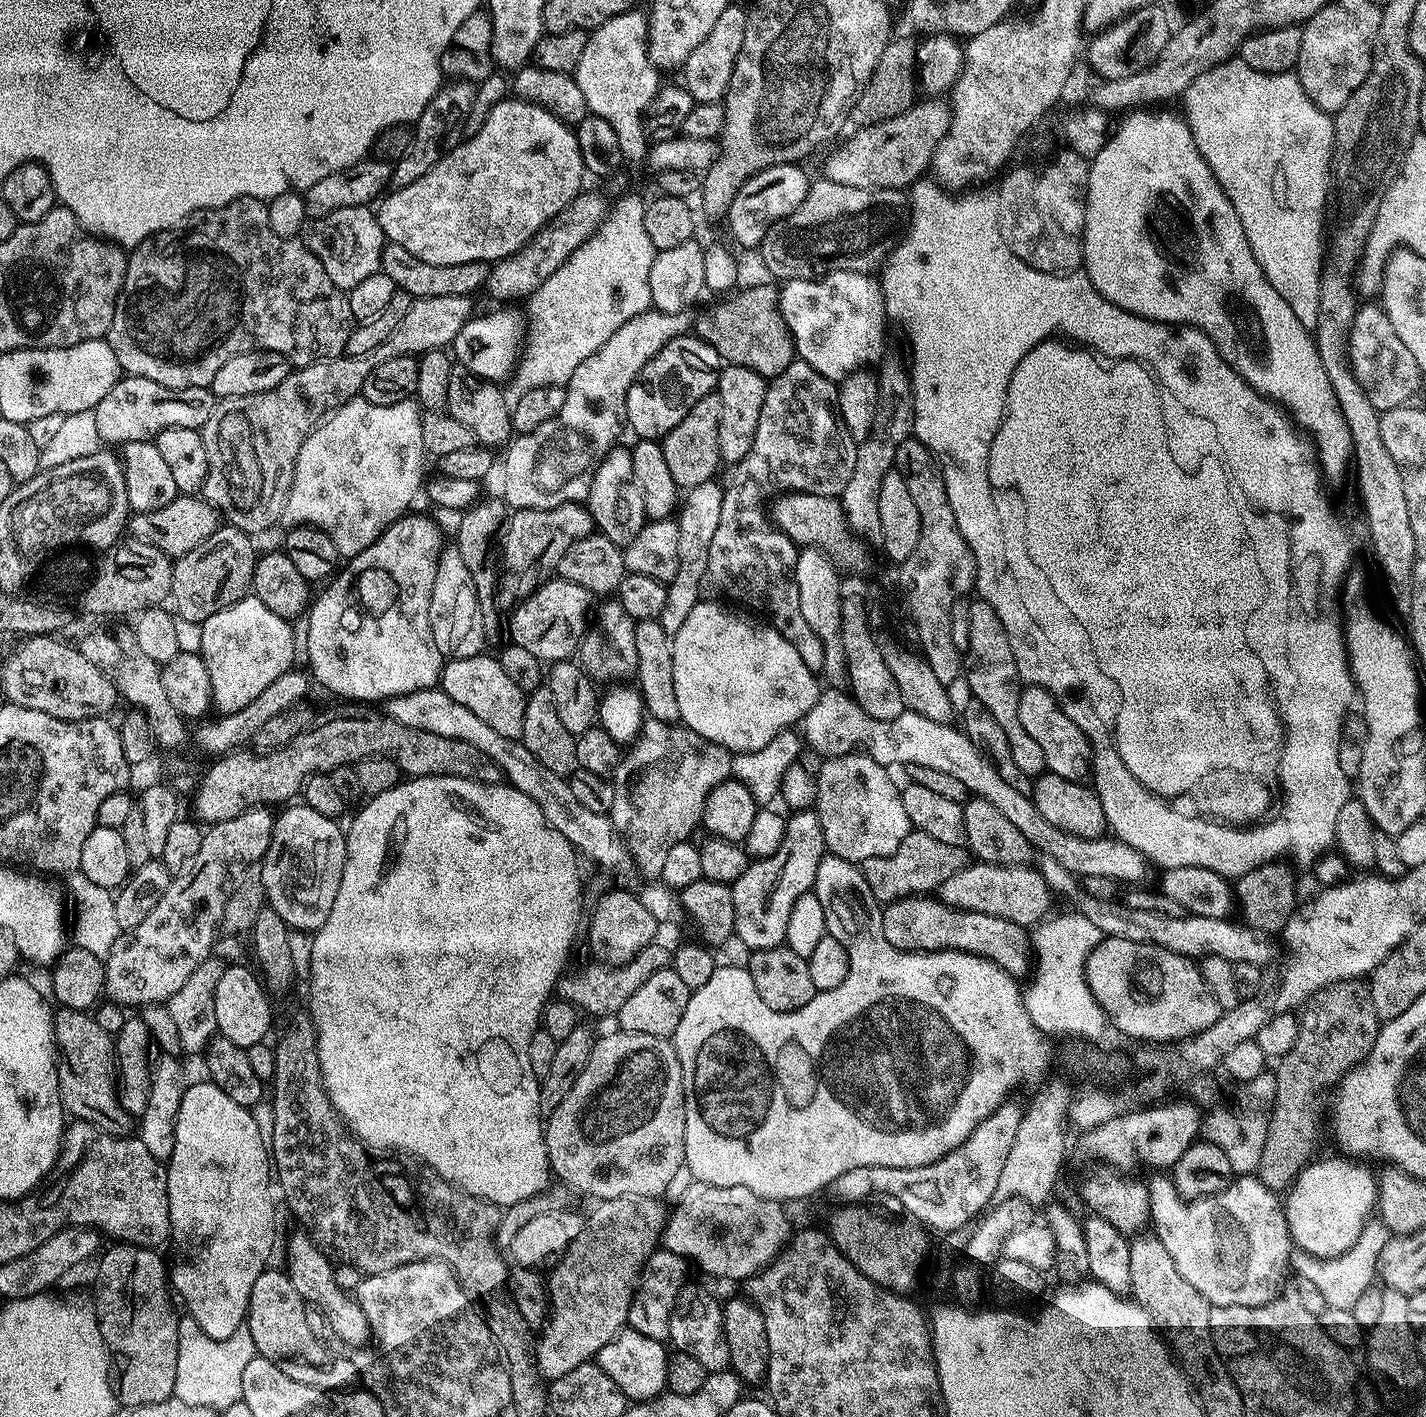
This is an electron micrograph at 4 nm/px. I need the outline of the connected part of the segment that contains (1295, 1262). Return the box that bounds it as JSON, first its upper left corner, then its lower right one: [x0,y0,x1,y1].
[1290,1222,1389,1309]

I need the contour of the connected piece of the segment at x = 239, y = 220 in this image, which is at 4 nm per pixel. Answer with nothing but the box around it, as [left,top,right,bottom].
[122,196,354,388]

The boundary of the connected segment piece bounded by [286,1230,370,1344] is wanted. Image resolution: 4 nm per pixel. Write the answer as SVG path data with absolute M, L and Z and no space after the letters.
M311 1231L292 1232L288 1236L288 1265L286 1271L290 1282L294 1282L294 1290L304 1300L305 1305L313 1309L320 1308L322 1315L328 1319L332 1332L344 1344L369 1343L370 1333L366 1314L362 1314L362 1306L356 1301L351 1291L338 1286L335 1278L335 1267L329 1253L321 1248Z

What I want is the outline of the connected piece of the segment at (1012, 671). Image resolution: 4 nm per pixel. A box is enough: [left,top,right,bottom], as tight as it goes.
[962,599,1046,777]

